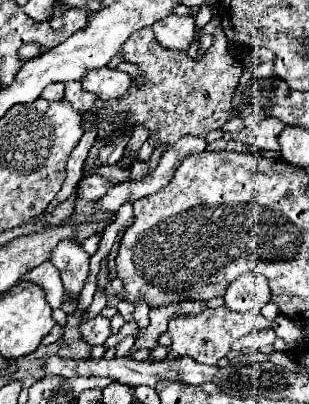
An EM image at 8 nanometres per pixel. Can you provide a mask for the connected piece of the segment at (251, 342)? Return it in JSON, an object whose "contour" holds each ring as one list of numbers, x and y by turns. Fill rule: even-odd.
{"contour":[[272,328,268,330,256,330,256,332,250,332,242,338,238,338,234,344,232,344,232,350,234,352,242,352,242,350,258,350,266,344,274,344,276,340,276,334]]}

